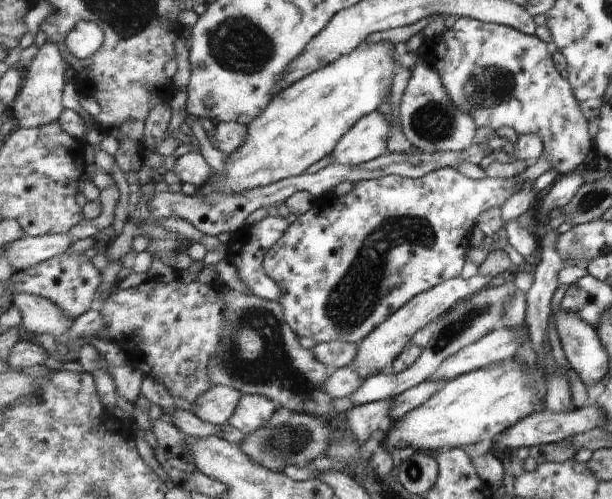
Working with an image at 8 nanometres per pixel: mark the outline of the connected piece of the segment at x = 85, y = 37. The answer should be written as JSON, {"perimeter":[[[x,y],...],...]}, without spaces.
{"perimeter":[[[82,20],[67,35],[65,46],[67,50],[80,59],[89,58],[99,51],[103,45],[104,34],[101,27],[93,21]]]}

